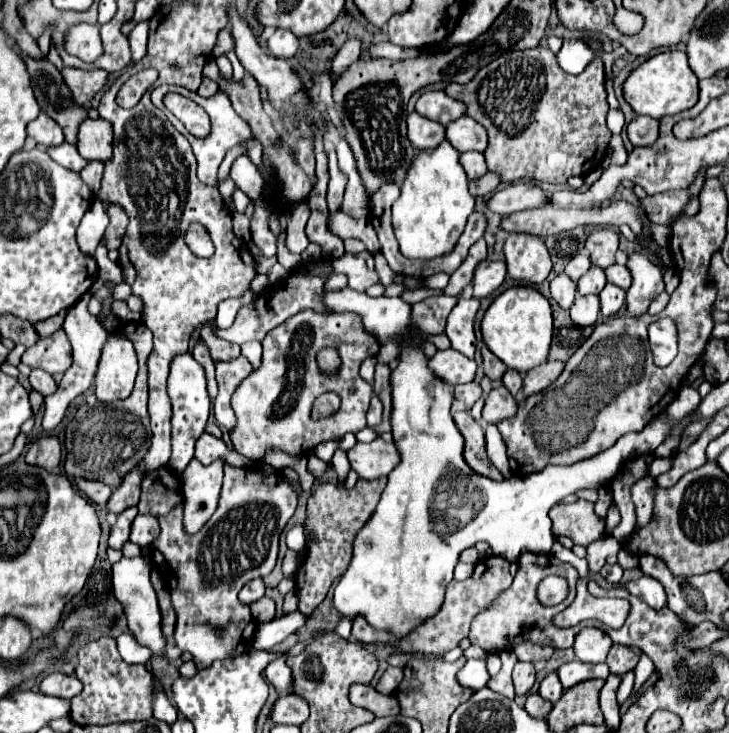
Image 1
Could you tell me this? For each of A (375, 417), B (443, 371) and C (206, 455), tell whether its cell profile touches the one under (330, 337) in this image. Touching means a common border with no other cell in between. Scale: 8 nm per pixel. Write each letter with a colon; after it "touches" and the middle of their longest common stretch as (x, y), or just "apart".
A: touches (367, 409)
B: apart
C: touches (244, 456)

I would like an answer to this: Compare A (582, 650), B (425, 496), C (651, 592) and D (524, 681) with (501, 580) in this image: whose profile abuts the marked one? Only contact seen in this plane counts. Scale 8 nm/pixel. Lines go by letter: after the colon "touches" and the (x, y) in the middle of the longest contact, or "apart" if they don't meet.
A: apart
B: touches (414, 628)
C: apart
D: apart

